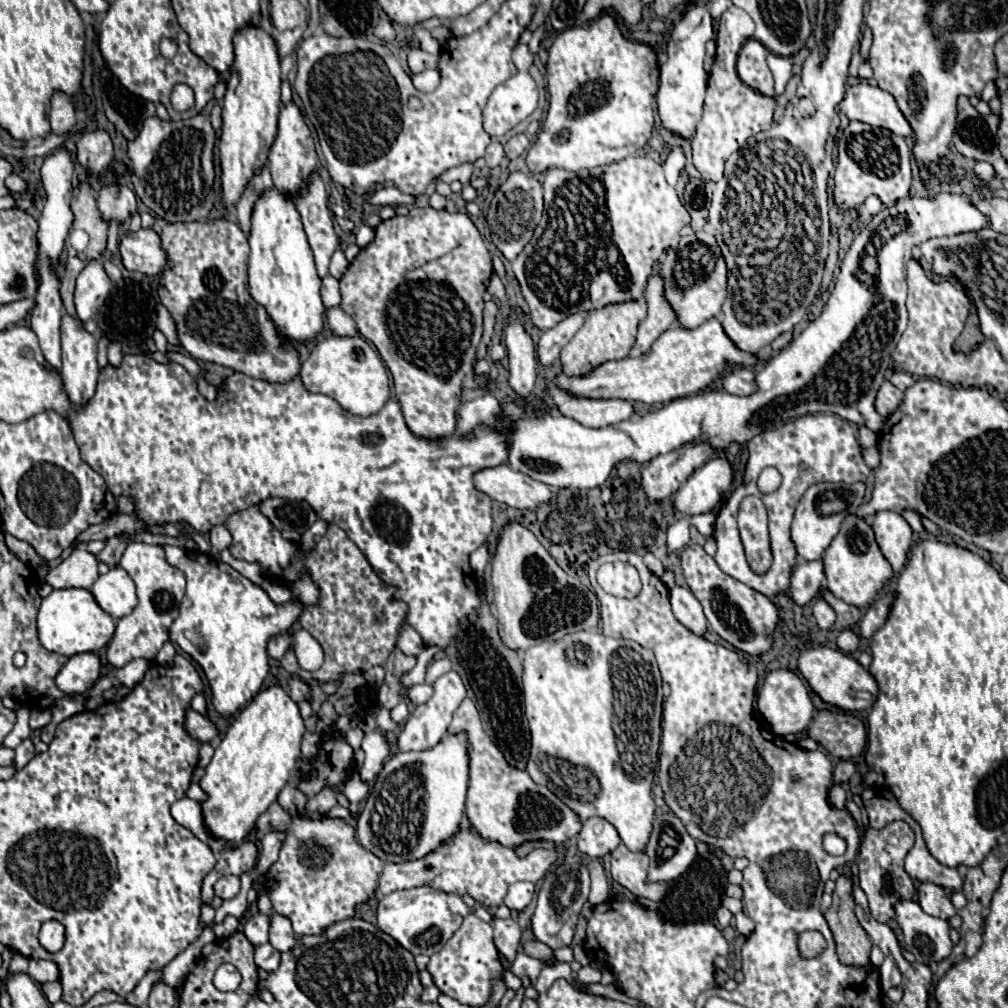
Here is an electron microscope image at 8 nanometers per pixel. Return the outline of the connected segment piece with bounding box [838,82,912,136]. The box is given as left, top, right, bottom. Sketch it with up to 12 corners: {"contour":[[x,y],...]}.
{"contour":[[846,84],[838,110],[848,120],[912,136],[892,94]]}

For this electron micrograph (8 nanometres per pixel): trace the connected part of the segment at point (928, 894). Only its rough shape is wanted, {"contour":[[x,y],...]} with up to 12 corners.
{"contour":[[918,884],[922,910],[936,918],[952,918],[956,908],[944,888]]}

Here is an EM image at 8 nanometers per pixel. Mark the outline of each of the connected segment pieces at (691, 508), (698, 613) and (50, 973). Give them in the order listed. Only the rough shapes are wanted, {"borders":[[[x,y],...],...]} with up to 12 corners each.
{"borders":[[[714,456],[676,492],[686,514],[712,512],[734,480]],[[670,588],[674,616],[704,636],[708,620],[688,588]],[[30,960],[28,976],[40,984],[60,978],[52,960]]]}

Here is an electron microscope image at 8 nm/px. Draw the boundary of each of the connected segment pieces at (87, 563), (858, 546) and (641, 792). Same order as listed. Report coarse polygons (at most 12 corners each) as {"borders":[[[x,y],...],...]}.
{"borders":[[[84,546],[44,582],[52,588],[92,588],[98,558]],[[844,518],[822,562],[828,590],[868,608],[894,578],[872,528]],[[600,632],[524,650],[530,778],[630,850],[662,678]]]}

